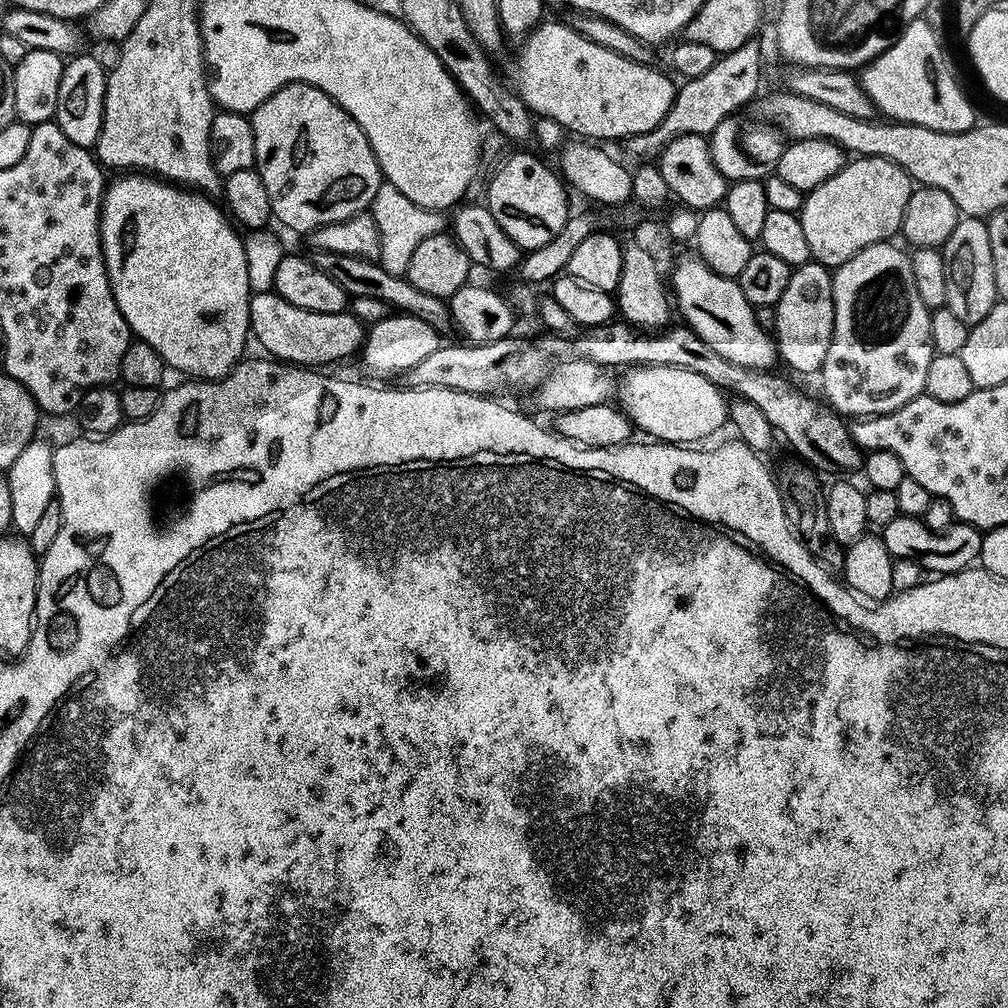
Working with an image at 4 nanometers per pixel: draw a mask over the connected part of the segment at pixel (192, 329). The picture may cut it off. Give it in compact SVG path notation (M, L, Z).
M120 174L116 181L109 183L104 189L104 199L100 201L100 245L104 255L104 265L110 278L110 290L114 294L114 302L118 302L118 310L122 310L122 318L126 318L133 337L145 340L165 362L169 369L177 368L185 372L185 377L202 380L221 380L228 375L245 355L244 343L250 340L249 318L250 300L253 291L250 286L250 274L246 274L246 250L243 239L238 235L233 221L219 207L211 204L207 195L184 186L177 186L169 181L161 180L151 174Z

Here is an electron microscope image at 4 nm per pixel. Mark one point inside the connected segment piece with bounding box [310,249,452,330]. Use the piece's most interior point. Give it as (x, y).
(362, 278)

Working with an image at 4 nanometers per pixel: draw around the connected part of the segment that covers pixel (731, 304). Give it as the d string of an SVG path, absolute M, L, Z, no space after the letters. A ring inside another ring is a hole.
M699 258L693 260L680 260L676 264L676 269L672 272L672 288L676 291L676 300L674 296L674 304L680 307L680 312L684 315L686 323L692 327L692 332L709 348L712 352L717 352L721 356L722 361L729 365L738 367L750 367L763 369L764 363L764 340L766 334L761 326L758 326L758 318L756 317L756 309L746 298L746 294L742 294L742 286L735 279L727 276L719 276L714 274Z

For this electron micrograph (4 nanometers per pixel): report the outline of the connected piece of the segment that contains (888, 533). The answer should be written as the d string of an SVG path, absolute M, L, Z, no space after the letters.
M903 514L895 516L891 522L883 525L882 535L888 553L900 560L913 560L928 574L951 574L965 571L975 565L980 558L980 547L984 537L981 529L973 524L953 522L944 531L932 531L923 519Z

